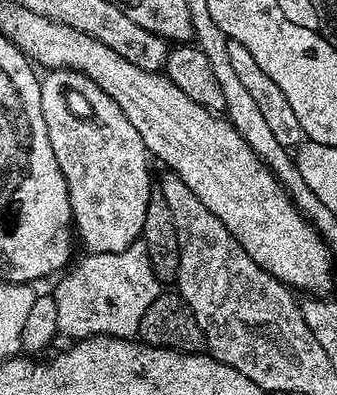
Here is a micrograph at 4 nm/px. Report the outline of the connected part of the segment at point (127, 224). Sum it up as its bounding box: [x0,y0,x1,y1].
[41,70,153,254]

